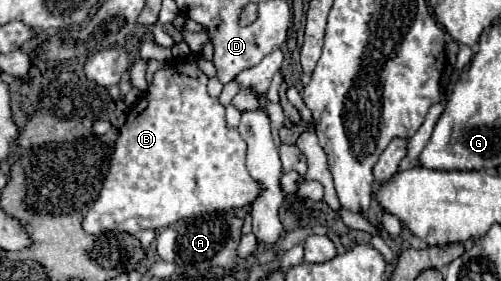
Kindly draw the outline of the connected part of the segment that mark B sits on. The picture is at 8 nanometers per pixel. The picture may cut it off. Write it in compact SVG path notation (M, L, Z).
M193 56L187 62L167 62L165 68L161 68L159 72L155 72L153 82L149 84L143 102L131 110L127 114L127 122L125 126L119 130L119 138L117 138L117 146L115 152L111 156L111 166L109 166L109 174L103 182L103 188L99 192L99 198L95 200L95 204L91 206L89 214L83 220L83 230L89 234L99 234L99 232L107 232L107 230L121 230L121 232L129 232L129 234L137 234L145 228L153 228L153 230L161 230L167 228L175 222L193 218L202 215L203 212L217 212L217 210L233 210L233 208L245 208L251 206L255 202L255 198L259 198L259 194L263 192L263 188L259 186L259 182L255 182L255 178L251 178L247 164L245 164L245 156L247 156L247 144L243 142L241 134L237 128L229 128L225 122L225 106L221 106L221 102L217 98L211 98L207 94L207 82L209 78L203 74L203 70L199 68L199 56Z

